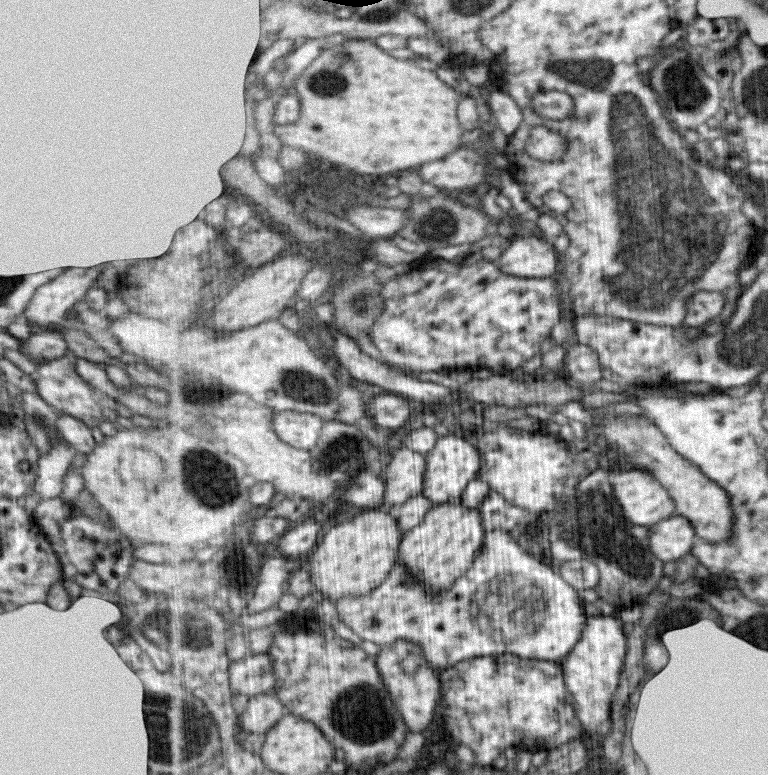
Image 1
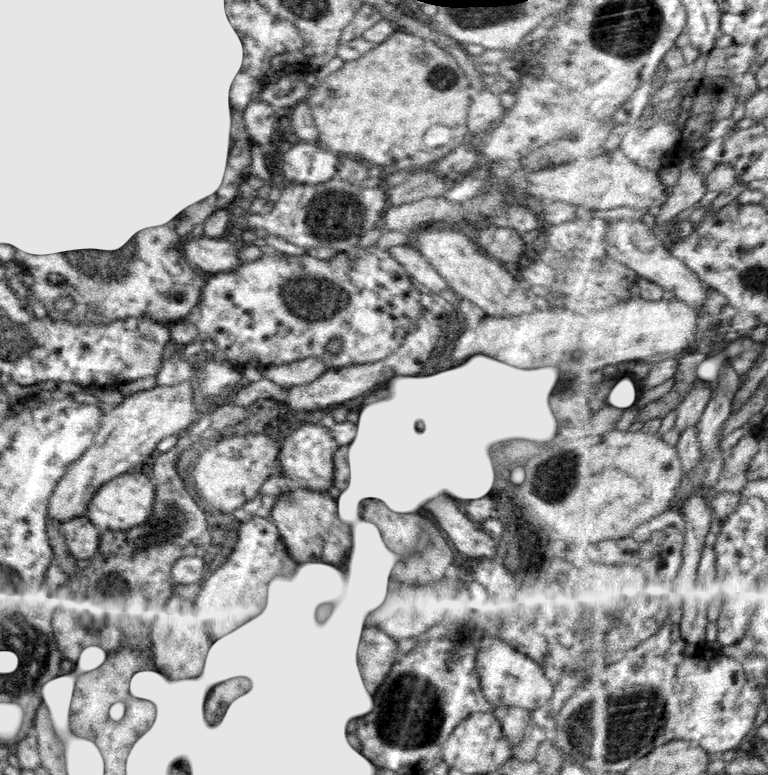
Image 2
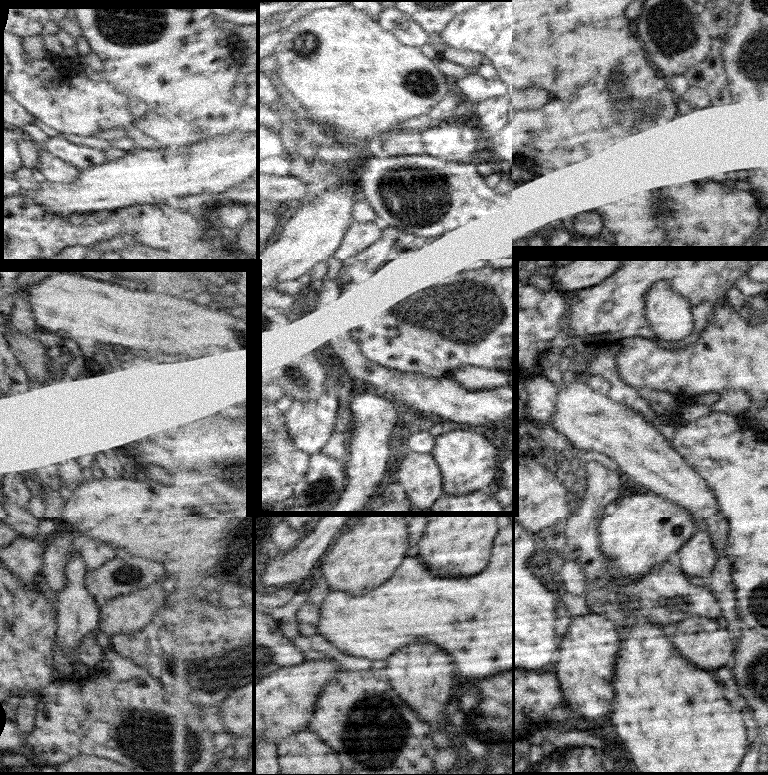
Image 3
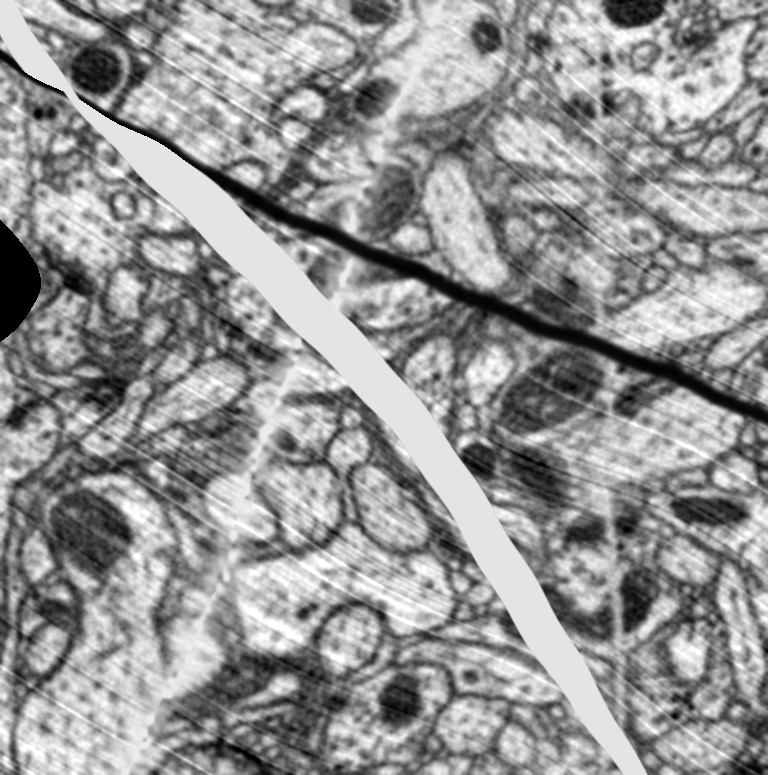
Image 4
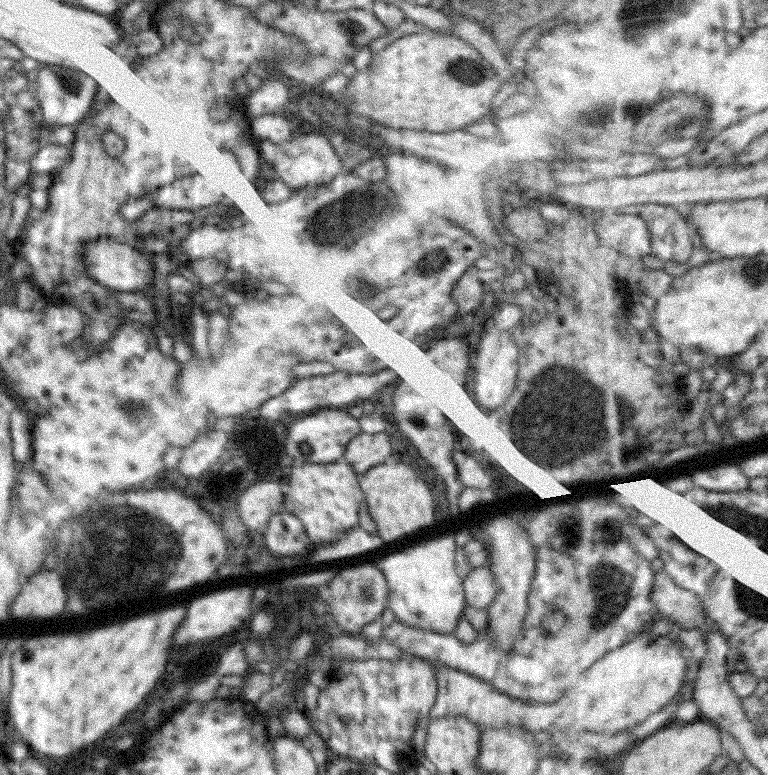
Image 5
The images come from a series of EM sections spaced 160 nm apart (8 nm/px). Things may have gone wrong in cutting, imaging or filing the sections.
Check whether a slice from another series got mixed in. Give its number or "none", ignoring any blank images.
none

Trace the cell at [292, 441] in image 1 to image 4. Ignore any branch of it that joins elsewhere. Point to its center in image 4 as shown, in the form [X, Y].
[489, 369]

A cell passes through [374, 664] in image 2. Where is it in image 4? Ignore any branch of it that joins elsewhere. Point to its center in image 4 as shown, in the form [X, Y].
[349, 640]

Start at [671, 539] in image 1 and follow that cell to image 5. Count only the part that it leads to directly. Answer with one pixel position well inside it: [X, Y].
[42, 600]

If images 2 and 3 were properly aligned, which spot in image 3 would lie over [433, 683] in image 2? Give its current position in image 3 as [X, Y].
[349, 704]

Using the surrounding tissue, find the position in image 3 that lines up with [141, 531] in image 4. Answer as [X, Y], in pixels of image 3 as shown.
[613, 537]

